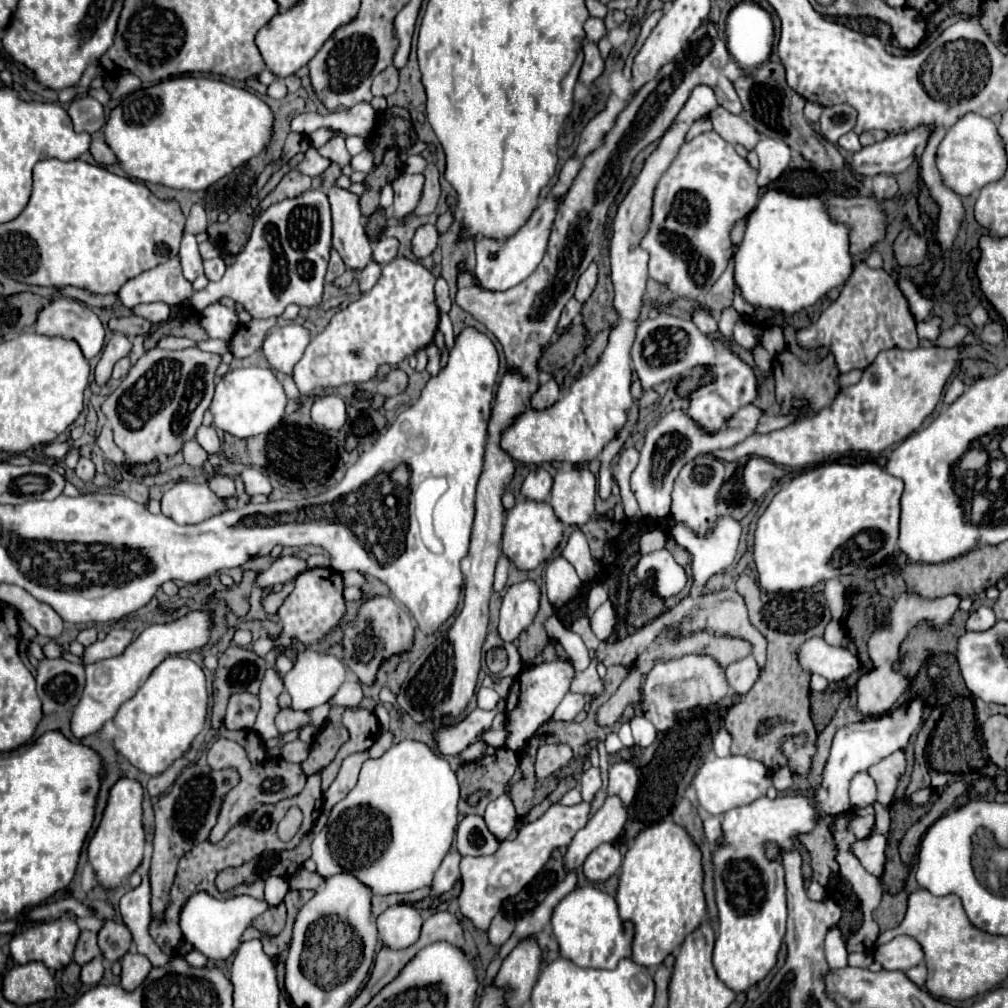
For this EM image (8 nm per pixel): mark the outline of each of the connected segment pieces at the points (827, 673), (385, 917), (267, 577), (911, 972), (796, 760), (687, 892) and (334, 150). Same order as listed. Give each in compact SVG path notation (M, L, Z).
M823 638L807 640L799 650L799 662L805 670L821 674L829 682L841 682L861 668L861 662L847 648L827 646Z
M397 904L377 916L379 938L385 946L399 950L409 948L419 940L423 926L420 911L411 904Z
M295 554L289 556L281 556L273 562L273 566L265 572L259 574L257 584L259 586L277 586L277 584L285 584L289 580L293 580L295 576L299 576L301 572L307 570L307 560Z
M919 964L919 966L915 966L915 968L909 968L907 970L907 976L909 976L909 980L911 982L915 982L917 986L925 986L925 978L927 978L927 970L925 970L925 964Z
M801 734L801 736L793 736L793 738L785 738L783 752L789 756L789 768L797 774L805 774L811 764L811 756L815 754L815 746L807 744L805 736Z
M659 822L633 840L623 858L615 902L623 924L633 924L631 958L647 968L659 966L699 926L705 916L701 852L681 826Z
M333 136L325 146L319 148L319 154L329 158L331 162L337 162L339 166L345 166L351 160L351 156L349 156L349 152L345 148L343 136Z

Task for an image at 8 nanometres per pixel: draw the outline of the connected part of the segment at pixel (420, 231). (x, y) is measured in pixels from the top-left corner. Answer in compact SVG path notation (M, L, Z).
M425 224L421 228L417 228L415 236L413 236L413 254L421 260L433 254L433 250L437 248L439 242L439 232L435 230L433 224Z

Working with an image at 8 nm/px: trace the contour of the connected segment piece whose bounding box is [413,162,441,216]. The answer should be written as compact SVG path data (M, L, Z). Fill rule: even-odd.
M435 162L427 164L425 168L425 188L423 188L423 198L419 202L419 206L415 208L413 216L423 216L423 214L431 214L441 198L441 184L439 184L439 170L435 166Z

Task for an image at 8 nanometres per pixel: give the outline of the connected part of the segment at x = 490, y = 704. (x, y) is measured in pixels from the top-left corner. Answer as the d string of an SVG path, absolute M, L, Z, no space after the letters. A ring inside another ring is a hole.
M479 688L477 690L477 704L483 708L483 710L493 710L495 708L495 692L491 688Z

